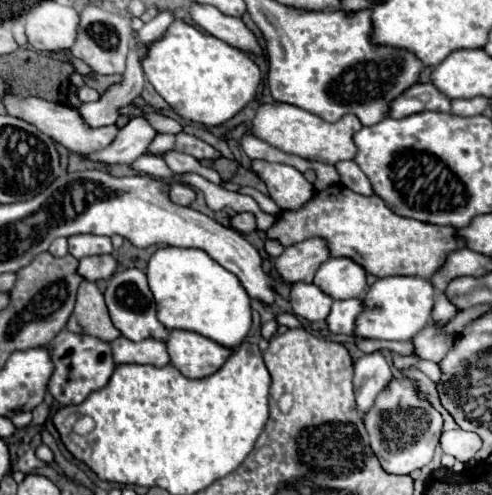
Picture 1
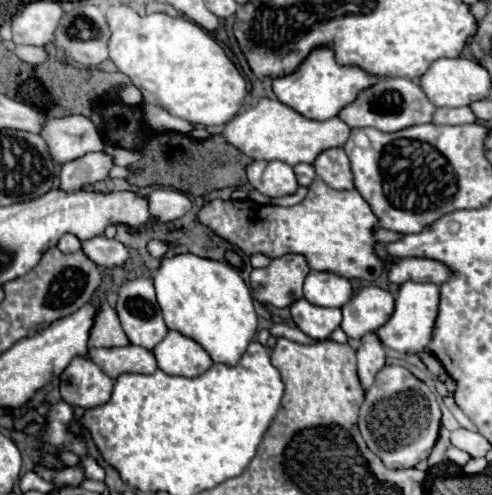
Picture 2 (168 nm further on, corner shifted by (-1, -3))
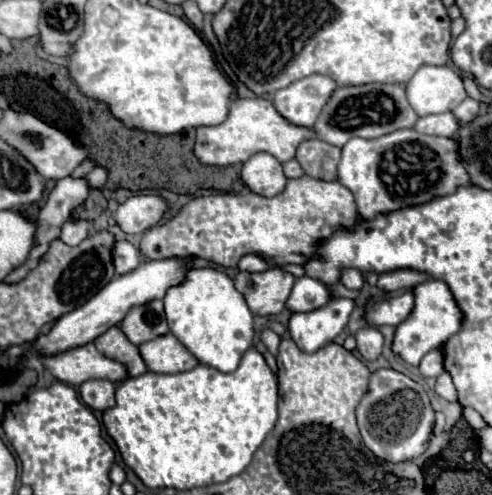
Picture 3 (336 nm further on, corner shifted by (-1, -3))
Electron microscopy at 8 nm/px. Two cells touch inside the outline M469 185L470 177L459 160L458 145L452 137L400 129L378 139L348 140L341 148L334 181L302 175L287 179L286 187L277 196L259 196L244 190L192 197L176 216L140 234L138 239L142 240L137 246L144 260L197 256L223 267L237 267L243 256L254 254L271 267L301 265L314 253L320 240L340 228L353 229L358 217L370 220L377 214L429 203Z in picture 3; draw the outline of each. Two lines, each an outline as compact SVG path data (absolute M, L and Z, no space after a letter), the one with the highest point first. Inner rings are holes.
M413 128L373 140L348 140L341 148L337 181L352 192L359 217L367 220L377 214L429 203L438 196L449 196L456 188L471 185L452 137L429 136Z
M311 176L287 179L286 187L277 196L259 196L255 192L224 192L210 196L192 197L178 213L168 221L158 223L140 234L137 242L139 253L144 260L159 260L171 256L194 256L211 260L223 267L237 267L243 256L254 254L271 264L271 267L305 264L314 253L320 240L329 238L340 228L353 229L358 220L358 210L354 195L337 180L326 181Z

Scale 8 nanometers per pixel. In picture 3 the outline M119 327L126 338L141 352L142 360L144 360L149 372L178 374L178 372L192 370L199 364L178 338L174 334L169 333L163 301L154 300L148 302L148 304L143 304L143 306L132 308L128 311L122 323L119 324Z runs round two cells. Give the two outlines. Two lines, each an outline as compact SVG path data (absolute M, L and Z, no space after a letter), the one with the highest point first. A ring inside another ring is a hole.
M154 300L132 308L119 327L136 347L159 336L165 336L169 333L169 328L163 301Z
M172 333L137 346L149 372L178 374L192 370L199 362Z

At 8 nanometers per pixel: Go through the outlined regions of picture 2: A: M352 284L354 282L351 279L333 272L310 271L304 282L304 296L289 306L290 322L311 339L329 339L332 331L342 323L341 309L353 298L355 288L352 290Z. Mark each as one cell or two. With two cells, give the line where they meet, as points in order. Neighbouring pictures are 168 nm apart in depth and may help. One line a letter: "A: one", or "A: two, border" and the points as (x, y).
A: two, border (303, 297), (317, 305), (340, 309)

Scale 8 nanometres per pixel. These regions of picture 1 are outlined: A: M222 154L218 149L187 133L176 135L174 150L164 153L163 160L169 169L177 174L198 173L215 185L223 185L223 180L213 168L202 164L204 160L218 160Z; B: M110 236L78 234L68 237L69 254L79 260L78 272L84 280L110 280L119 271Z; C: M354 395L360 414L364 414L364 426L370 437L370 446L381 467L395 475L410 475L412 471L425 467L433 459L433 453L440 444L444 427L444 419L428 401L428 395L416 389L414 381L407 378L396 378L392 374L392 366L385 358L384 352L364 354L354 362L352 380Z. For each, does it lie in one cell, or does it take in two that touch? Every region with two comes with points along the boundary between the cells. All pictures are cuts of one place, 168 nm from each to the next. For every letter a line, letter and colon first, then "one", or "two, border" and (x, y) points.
A: two, border (174, 150), (191, 154), (201, 162)
B: two, border (114, 255), (111, 253), (90, 255), (83, 256), (79, 260)
C: two, border (393, 376), (377, 394), (364, 414)

